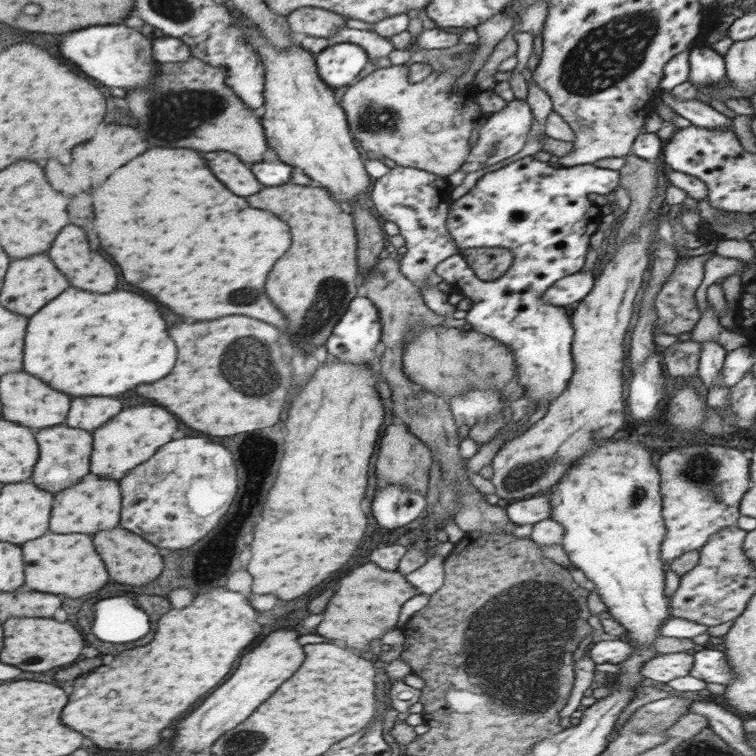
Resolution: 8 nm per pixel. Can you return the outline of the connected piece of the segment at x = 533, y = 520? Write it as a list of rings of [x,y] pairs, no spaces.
[[[546,496],[530,497],[510,504],[505,512],[515,524],[532,525],[551,518],[551,505]]]

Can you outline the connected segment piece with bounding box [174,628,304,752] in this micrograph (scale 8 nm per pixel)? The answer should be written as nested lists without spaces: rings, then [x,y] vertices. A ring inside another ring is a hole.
[[[278,630],[278,634],[270,634],[262,640],[262,646],[258,644],[252,648],[252,654],[248,652],[242,656],[238,668],[234,670],[232,678],[228,678],[210,698],[200,704],[194,714],[184,718],[178,724],[178,740],[174,738],[174,750],[178,752],[200,752],[208,746],[212,746],[219,736],[228,730],[236,728],[240,722],[244,722],[264,700],[270,698],[272,692],[278,690],[282,682],[286,682],[304,662],[304,650],[298,642],[298,632],[294,630]]]

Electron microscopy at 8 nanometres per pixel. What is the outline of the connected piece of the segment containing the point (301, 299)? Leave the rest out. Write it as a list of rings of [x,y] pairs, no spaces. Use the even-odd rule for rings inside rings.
[[[288,182],[276,188],[264,188],[260,194],[250,196],[248,204],[274,212],[290,226],[292,246],[288,254],[274,264],[266,280],[266,296],[292,322],[288,332],[298,336],[292,344],[311,354],[318,346],[326,344],[350,301],[362,292],[354,218],[335,201],[332,193],[316,184],[302,186]]]

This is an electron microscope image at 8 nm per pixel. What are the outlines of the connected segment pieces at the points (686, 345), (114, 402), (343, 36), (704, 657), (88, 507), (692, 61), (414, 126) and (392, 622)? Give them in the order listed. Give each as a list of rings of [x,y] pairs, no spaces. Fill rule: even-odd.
[[[676,341],[663,349],[662,362],[668,368],[669,375],[687,377],[696,375],[699,370],[700,353],[702,345],[693,341]]]
[[[74,398],[72,400],[72,414],[68,414],[68,426],[76,426],[88,432],[94,432],[104,422],[108,422],[112,416],[116,416],[122,410],[122,404],[118,398]]]
[[[340,27],[330,38],[332,45],[342,42],[357,44],[366,50],[370,60],[388,57],[395,49],[388,37],[382,37],[374,30],[359,30],[349,27]]]
[[[720,646],[705,648],[694,655],[690,676],[706,682],[724,683],[728,676],[728,662]]]
[[[88,474],[80,486],[54,494],[54,508],[51,512],[50,532],[56,534],[96,534],[100,530],[110,530],[118,526],[120,520],[120,486],[114,480],[100,480]]]
[[[698,43],[689,52],[689,80],[698,88],[716,86],[726,76],[725,58],[710,47]]]
[[[473,57],[462,65],[448,69],[432,71],[423,81],[409,81],[409,64],[390,65],[388,68],[376,69],[356,83],[350,84],[344,94],[339,95],[339,101],[346,113],[347,123],[353,140],[356,140],[367,153],[380,154],[384,160],[392,160],[396,166],[408,166],[426,170],[432,174],[449,177],[464,164],[470,152],[470,136],[478,130],[480,119],[488,117],[482,107],[476,104],[475,90],[467,92],[453,91],[454,84],[468,72],[472,66]]]
[[[369,561],[338,582],[338,590],[324,610],[324,620],[316,632],[330,640],[342,640],[348,648],[366,648],[372,640],[382,638],[396,626],[402,605],[418,594],[401,572],[387,571]]]

